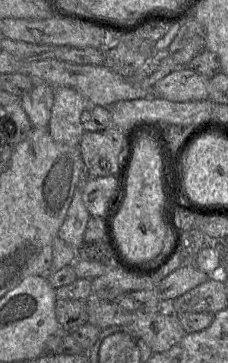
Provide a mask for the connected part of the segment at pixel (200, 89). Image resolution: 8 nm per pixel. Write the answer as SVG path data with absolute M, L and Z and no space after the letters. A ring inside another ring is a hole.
M178 67L154 85L152 94L173 102L206 100L209 80L188 67Z

